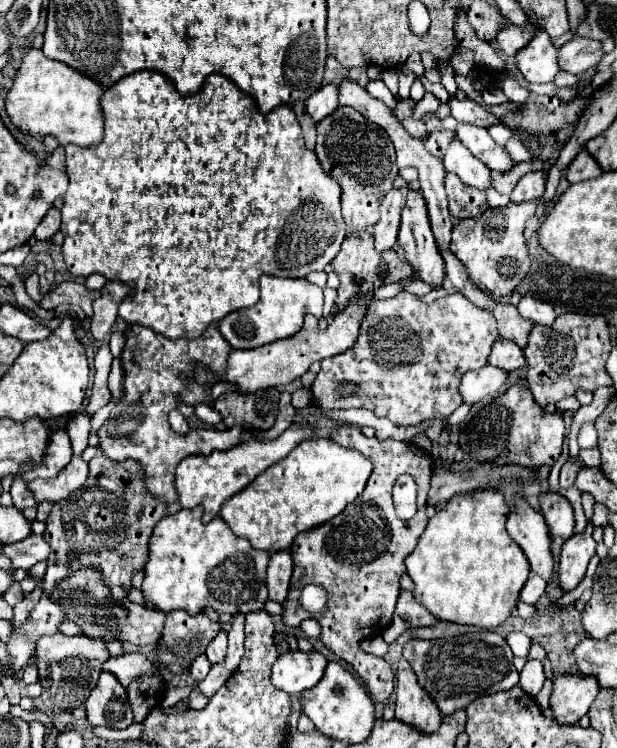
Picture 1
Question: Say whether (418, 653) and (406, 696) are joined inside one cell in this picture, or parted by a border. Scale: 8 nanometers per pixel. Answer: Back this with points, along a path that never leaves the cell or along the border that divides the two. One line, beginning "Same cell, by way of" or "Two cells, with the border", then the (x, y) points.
Two cells, with the border (402, 658), (405, 658), (410, 663), (419, 685), (430, 695), (432, 702), (436, 703), (440, 714), (444, 718)

